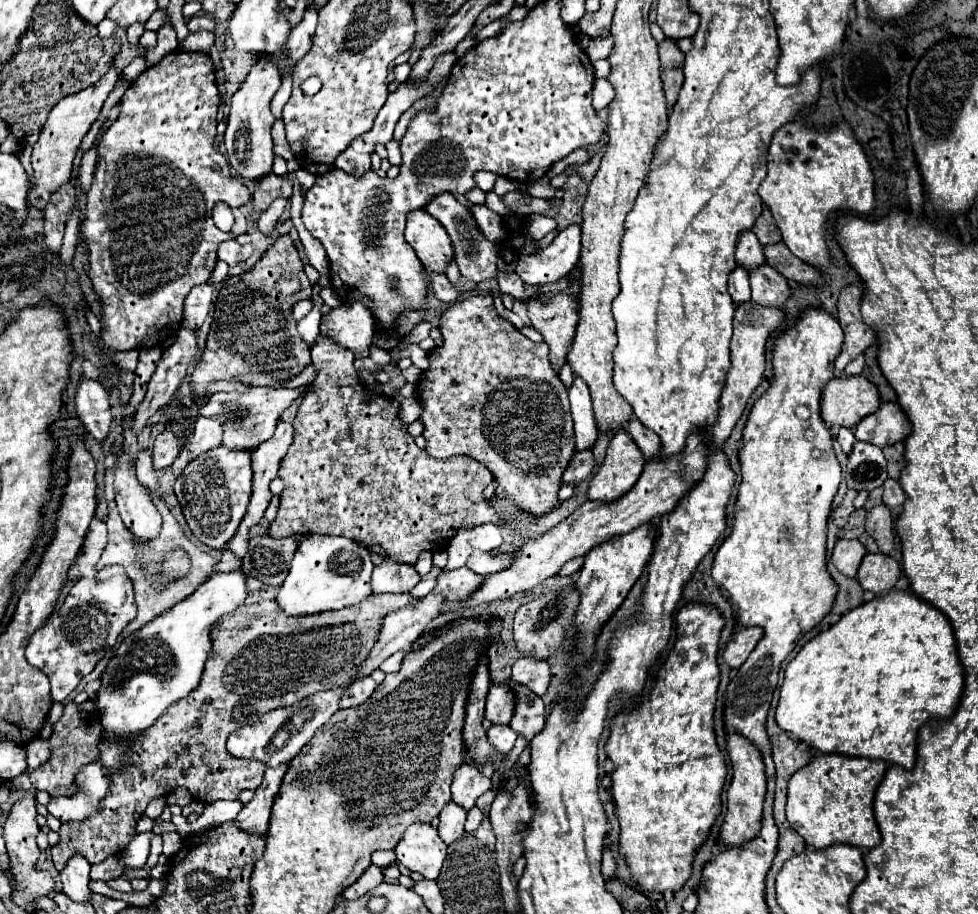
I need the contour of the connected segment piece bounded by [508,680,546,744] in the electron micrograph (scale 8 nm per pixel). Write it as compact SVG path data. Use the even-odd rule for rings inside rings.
M508 680L508 686L516 690L516 714L510 722L512 730L520 734L528 744L536 736L536 732L544 730L546 724L546 712L544 712L544 702L540 696L536 696L530 688L516 684Z

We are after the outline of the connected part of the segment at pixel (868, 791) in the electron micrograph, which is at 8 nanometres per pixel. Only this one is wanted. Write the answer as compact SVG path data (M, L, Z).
M820 754L790 778L786 818L804 842L816 850L832 844L874 848L880 844L880 830L874 818L874 794L884 774L884 760Z

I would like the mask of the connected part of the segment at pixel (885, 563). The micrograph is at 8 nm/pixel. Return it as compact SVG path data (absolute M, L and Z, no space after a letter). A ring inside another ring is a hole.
M866 554L858 568L858 582L864 590L874 594L890 592L900 578L900 566L894 558L886 554Z

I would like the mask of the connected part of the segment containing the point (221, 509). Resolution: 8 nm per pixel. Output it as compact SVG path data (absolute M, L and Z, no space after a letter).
M224 446L216 448L204 456L198 456L192 460L182 476L174 484L174 492L178 496L178 502L182 506L184 518L194 532L194 536L204 542L206 546L214 550L222 550L226 542L236 534L236 528L240 520L244 518L244 512L248 508L248 496L252 494L252 468L250 468L250 452L228 452Z

